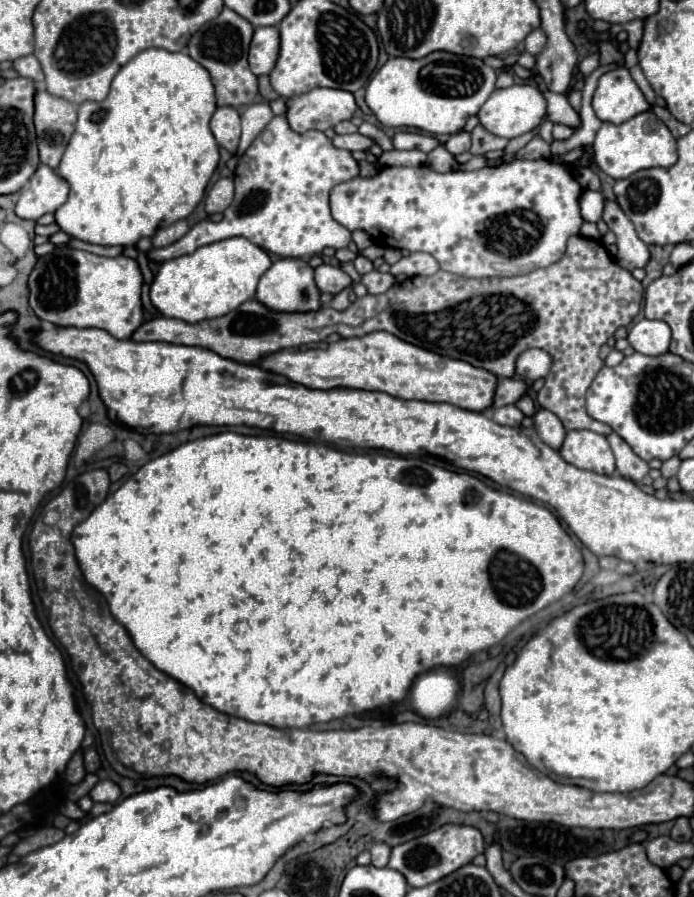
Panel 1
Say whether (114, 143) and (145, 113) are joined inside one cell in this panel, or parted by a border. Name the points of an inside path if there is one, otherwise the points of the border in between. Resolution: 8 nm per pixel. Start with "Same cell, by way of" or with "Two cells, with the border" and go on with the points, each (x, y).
Same cell, by way of (123, 122)

